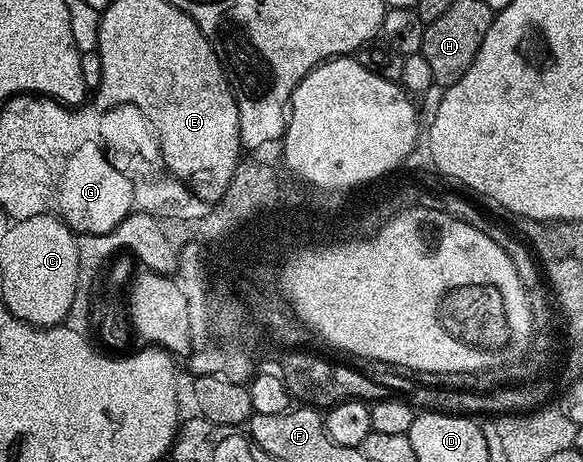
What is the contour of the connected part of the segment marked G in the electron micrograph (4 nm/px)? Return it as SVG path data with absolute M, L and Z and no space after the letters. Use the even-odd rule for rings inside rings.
M91 140L78 146L78 150L69 157L64 156L64 164L60 164L60 172L56 172L56 192L52 192L52 200L48 200L44 215L60 217L77 235L100 236L112 232L131 215L133 188L131 178L116 170L105 149Z

